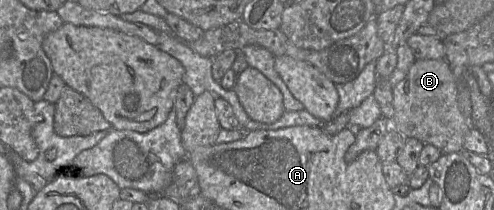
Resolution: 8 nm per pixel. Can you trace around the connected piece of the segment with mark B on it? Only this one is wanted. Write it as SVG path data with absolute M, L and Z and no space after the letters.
M416 59L407 76L393 86L394 116L391 127L407 138L416 138L423 144L437 147L442 154L461 152L470 123L464 117L457 102L458 82L446 59Z

